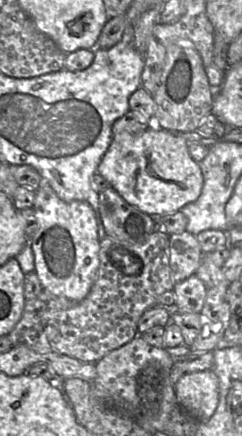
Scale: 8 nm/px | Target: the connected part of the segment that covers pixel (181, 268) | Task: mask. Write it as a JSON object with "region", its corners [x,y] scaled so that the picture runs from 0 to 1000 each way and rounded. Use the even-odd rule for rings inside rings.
{"region":[[[769,528],[698,541],[698,608],[719,651],[806,628],[826,606],[831,567],[802,537]]]}

